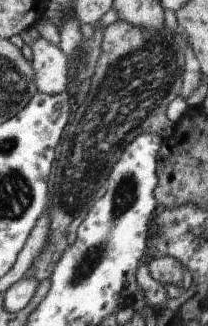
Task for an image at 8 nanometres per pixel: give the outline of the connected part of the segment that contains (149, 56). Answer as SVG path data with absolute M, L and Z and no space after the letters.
M122 19L114 21L105 28L103 34L102 54L98 59L95 73L91 78L91 85L84 98L84 102L72 109L68 124L61 141L57 144L57 157L53 162L54 169L49 176L48 186L50 198L47 204L49 212L49 235L45 247L33 260L32 266L26 271L24 277L36 279L39 283L50 278L55 264L60 260L67 245L68 228L70 224L82 216L86 216L93 204L102 198L109 172L114 168L123 150L141 134L156 133L163 140L171 134L175 123L168 119L166 108L174 98L180 96L182 88L182 74L186 62L186 36L181 28L176 33L169 30L166 25L157 32L147 32L143 27L131 25Z

